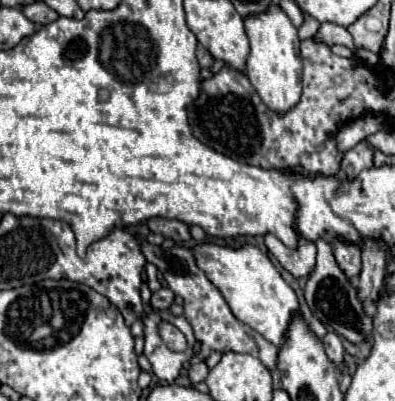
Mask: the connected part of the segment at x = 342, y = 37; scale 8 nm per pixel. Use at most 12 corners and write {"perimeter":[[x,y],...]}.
{"perimeter":[[323,23],[315,39],[325,45],[355,47],[349,31]]}

